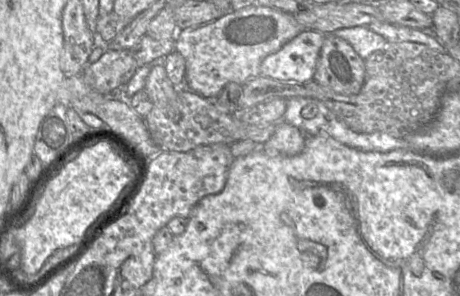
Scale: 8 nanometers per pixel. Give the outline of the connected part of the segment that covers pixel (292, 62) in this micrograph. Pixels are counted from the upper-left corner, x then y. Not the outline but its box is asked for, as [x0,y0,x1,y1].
[260,29,324,81]

